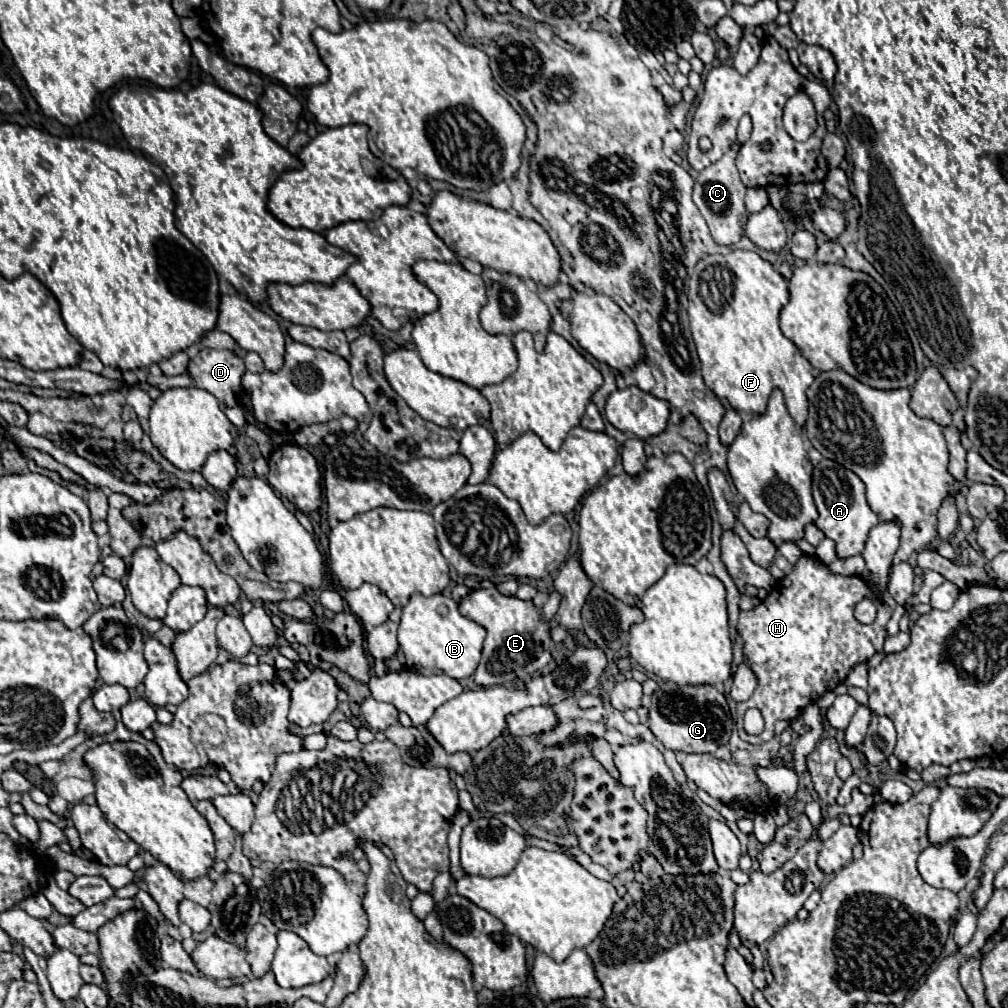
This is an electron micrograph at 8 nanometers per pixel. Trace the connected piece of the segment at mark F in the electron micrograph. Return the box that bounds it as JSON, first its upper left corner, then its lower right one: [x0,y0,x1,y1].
[689,251,813,425]

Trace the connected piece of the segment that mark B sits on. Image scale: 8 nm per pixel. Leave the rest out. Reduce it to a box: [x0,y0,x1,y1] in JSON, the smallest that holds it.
[399,593,485,679]

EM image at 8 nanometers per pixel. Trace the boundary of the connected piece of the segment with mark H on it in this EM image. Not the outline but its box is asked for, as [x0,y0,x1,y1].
[737,555,893,745]

